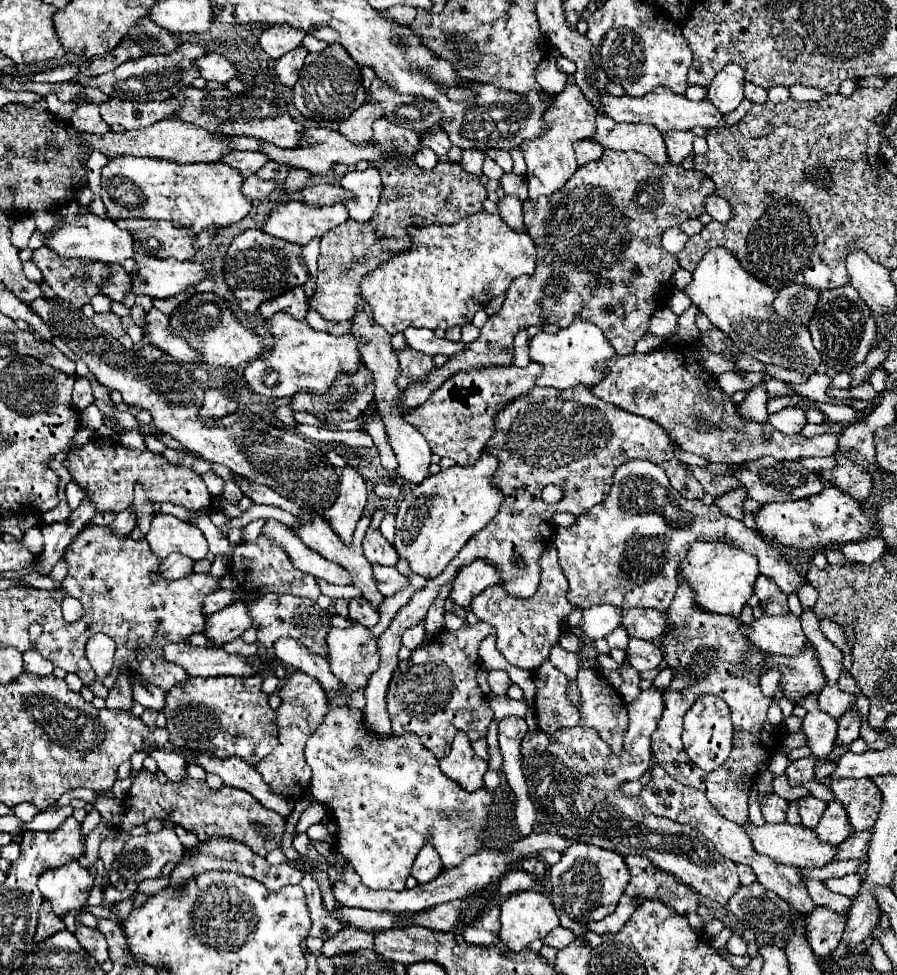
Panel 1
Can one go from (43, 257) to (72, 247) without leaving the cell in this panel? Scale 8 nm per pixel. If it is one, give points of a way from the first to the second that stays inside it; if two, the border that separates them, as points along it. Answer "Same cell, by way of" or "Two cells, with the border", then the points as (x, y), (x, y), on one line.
Two cells, with the border (44, 246), (48, 246), (48, 248), (57, 252), (58, 256), (63, 256), (65, 259), (99, 260), (112, 264)

